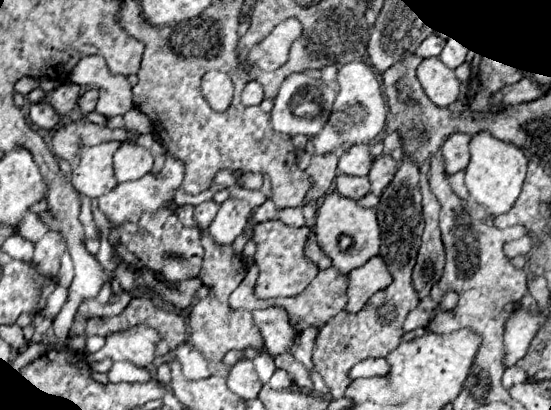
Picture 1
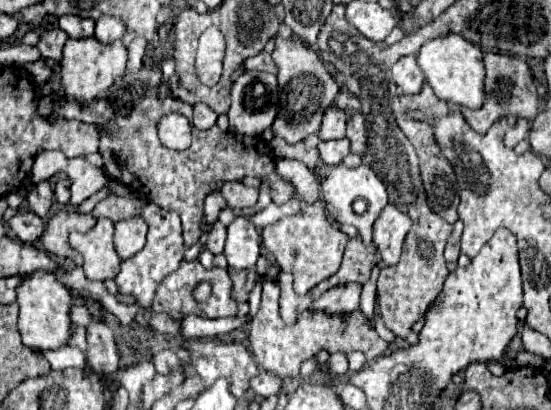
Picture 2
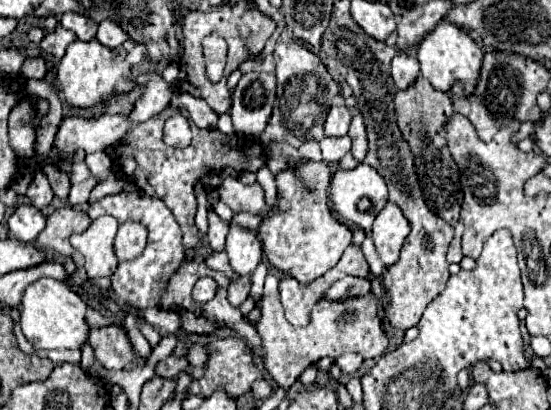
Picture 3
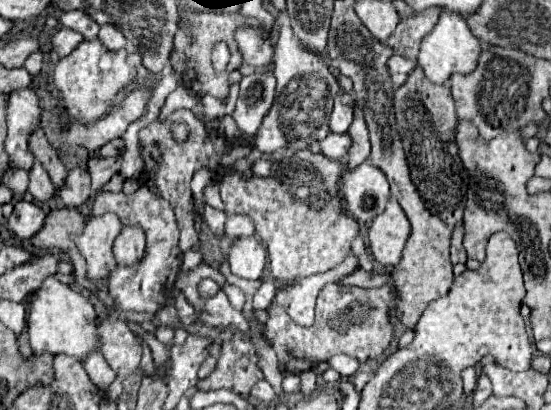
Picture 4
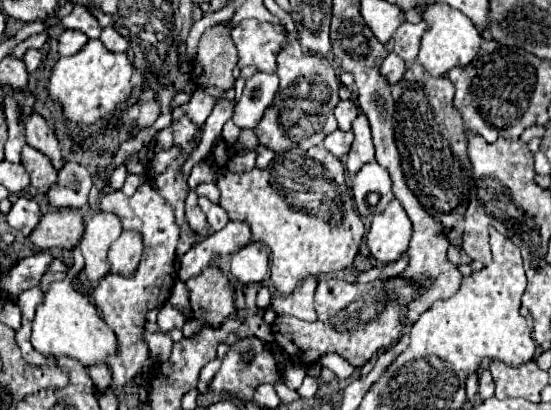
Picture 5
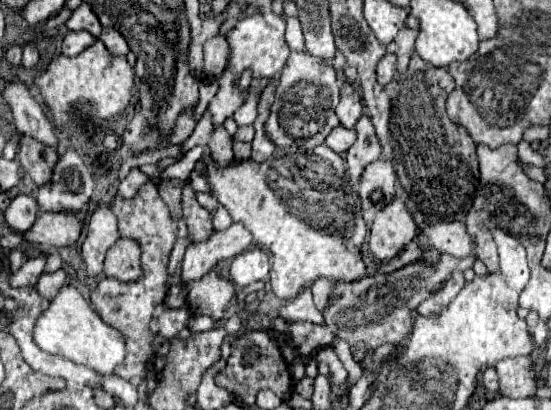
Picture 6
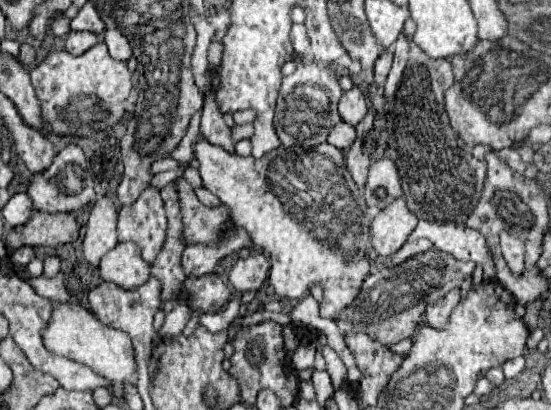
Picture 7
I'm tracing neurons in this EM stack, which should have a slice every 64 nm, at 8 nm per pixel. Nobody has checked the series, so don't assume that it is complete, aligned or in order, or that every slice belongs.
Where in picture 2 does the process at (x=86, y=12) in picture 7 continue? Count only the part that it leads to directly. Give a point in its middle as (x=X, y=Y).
(x=77, y=28)

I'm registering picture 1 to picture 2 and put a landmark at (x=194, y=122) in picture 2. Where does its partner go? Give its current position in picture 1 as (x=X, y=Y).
(x=240, y=94)

